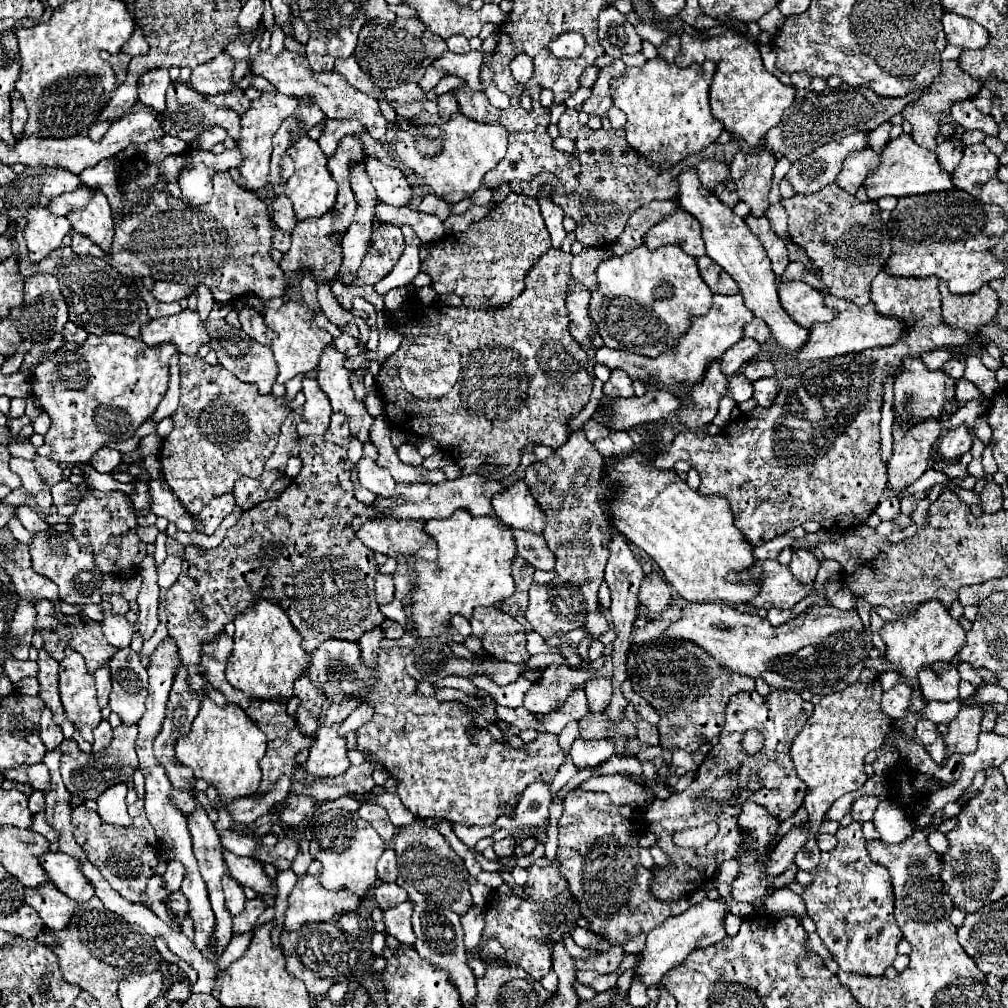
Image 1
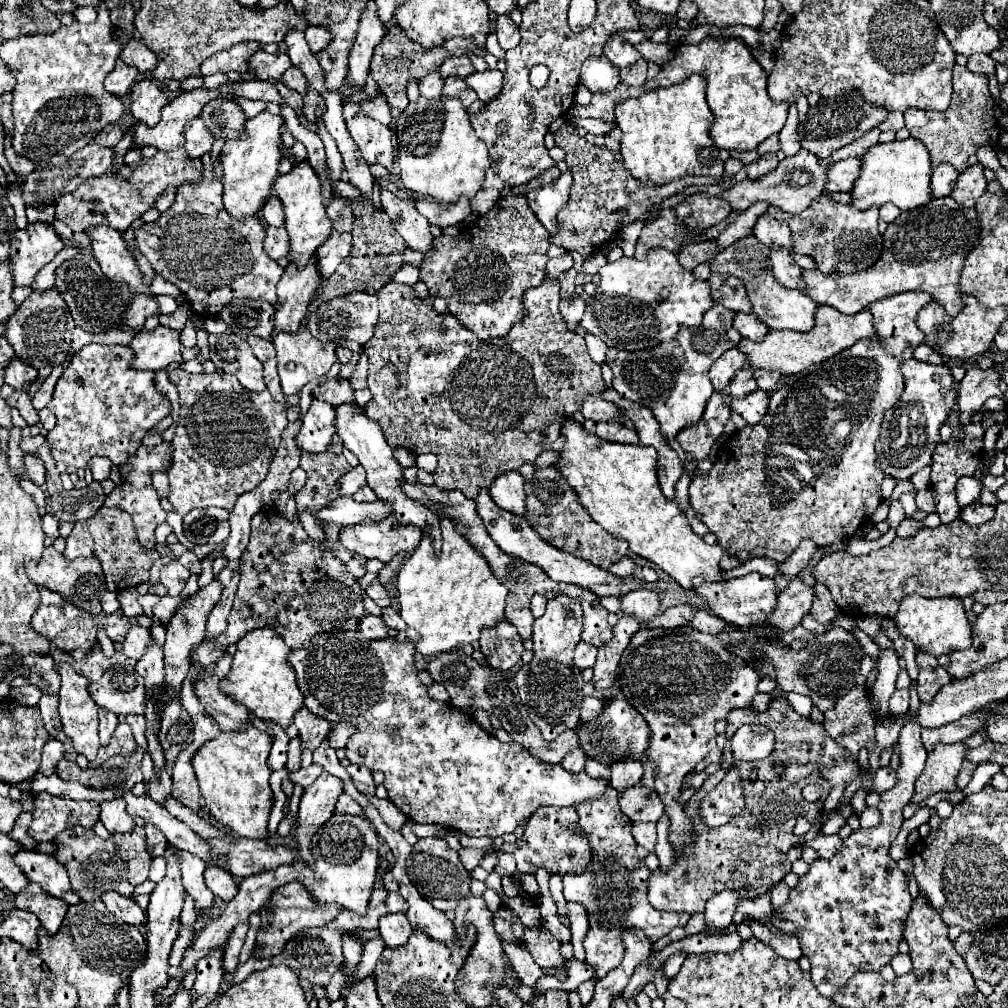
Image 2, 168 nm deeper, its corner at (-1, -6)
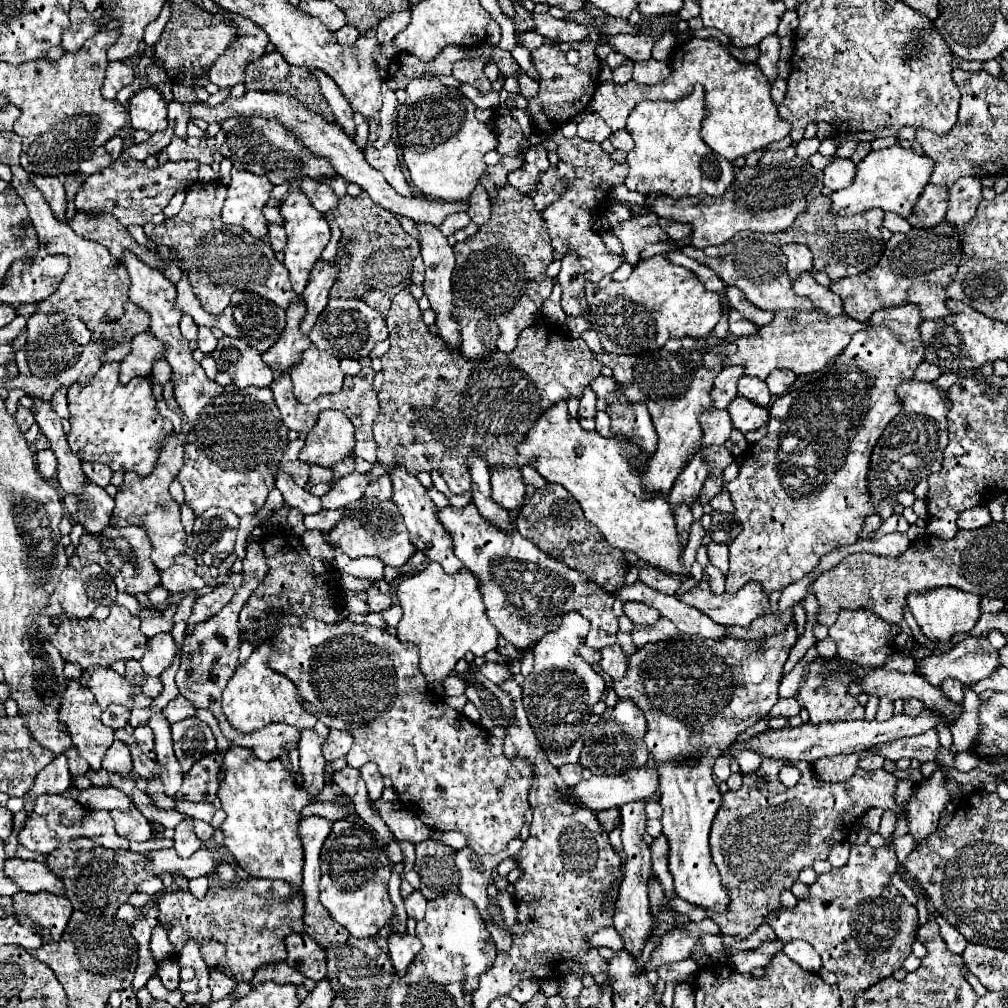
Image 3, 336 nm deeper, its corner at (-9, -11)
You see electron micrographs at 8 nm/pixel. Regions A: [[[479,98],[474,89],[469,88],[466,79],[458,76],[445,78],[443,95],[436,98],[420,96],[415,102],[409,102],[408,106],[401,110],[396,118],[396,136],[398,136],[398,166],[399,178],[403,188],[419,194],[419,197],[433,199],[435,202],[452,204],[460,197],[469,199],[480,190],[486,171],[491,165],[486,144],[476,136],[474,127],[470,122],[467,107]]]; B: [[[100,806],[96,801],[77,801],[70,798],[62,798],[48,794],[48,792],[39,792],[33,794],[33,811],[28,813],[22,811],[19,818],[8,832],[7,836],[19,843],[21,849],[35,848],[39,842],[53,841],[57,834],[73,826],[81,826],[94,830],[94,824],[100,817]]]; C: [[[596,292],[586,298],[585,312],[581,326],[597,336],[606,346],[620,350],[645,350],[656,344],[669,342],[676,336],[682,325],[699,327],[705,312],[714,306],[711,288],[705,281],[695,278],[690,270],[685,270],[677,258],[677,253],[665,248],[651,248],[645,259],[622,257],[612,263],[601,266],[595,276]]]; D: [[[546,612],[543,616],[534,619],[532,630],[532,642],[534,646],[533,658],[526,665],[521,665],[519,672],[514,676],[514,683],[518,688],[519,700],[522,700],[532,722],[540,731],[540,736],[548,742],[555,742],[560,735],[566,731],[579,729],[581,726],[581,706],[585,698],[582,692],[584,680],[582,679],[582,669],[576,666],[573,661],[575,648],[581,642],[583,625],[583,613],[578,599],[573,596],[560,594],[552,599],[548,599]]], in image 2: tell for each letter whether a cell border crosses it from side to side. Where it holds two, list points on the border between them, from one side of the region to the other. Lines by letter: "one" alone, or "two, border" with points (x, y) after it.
A: two, border (442, 96), (457, 97), (466, 107)
B: two, border (31, 813), (27, 832), (37, 842)
C: one
D: one

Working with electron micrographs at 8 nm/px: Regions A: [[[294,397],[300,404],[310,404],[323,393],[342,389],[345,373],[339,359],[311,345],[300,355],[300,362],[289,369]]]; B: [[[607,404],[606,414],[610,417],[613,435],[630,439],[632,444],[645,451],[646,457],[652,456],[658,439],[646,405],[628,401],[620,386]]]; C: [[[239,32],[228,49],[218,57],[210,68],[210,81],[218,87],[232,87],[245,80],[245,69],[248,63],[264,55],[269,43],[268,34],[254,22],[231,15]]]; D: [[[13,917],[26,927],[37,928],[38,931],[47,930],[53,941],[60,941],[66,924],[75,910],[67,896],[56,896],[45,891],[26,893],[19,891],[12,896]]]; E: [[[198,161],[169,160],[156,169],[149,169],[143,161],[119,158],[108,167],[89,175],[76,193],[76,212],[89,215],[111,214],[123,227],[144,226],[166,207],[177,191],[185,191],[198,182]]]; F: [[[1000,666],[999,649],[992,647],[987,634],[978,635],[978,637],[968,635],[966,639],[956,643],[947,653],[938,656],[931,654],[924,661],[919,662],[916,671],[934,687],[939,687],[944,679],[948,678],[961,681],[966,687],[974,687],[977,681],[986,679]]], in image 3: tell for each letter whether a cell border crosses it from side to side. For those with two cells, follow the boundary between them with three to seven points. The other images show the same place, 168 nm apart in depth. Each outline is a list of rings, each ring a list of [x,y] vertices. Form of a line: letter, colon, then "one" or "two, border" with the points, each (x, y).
A: one
B: one
C: one
D: one
E: one
F: one

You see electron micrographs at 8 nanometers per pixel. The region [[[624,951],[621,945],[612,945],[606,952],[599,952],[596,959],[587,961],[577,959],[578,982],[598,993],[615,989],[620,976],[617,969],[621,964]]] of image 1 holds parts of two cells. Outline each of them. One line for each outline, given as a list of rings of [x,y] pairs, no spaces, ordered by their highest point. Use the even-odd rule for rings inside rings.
[[[612,945],[606,952],[599,952],[596,959],[587,961],[584,959],[577,959],[578,970],[597,970],[600,974],[609,974],[616,972],[621,964],[624,951],[621,945]]]
[[[578,970],[578,982],[588,986],[598,993],[606,992],[608,989],[615,989],[620,974],[618,971],[609,974],[600,974],[597,970]]]

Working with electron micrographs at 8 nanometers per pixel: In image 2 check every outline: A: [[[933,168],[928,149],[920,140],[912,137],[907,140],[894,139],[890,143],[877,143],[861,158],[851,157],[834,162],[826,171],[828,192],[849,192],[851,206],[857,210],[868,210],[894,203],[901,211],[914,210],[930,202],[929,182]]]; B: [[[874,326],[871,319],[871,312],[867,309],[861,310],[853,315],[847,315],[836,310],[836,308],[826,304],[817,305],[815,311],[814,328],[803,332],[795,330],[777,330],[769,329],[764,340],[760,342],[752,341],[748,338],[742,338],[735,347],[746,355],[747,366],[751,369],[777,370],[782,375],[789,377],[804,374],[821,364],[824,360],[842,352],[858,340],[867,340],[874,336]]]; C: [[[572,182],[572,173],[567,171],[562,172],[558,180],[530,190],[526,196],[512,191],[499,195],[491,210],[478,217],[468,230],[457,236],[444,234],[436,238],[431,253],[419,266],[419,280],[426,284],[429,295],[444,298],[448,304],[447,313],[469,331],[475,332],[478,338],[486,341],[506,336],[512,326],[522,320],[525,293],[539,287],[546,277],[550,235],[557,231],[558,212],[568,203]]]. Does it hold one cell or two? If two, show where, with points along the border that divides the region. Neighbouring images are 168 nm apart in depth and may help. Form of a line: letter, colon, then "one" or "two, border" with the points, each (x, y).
A: two, border (861, 158), (859, 171), (849, 189), (850, 192)
B: one
C: two, border (526, 196), (527, 205), (550, 234)

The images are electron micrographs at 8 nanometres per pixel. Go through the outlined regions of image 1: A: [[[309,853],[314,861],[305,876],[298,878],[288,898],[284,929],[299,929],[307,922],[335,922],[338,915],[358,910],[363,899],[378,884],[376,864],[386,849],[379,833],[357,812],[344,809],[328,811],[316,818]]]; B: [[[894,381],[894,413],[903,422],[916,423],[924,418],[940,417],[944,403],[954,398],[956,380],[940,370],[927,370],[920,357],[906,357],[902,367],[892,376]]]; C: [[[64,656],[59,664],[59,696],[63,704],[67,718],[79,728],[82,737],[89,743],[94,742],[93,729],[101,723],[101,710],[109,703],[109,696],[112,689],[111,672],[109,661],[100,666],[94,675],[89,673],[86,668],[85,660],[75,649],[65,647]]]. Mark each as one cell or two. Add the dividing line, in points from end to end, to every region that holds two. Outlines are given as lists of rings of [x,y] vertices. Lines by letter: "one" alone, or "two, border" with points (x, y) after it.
A: two, border (314, 859), (316, 858), (321, 864), (319, 881), (324, 887), (350, 889), (364, 897)
B: one
C: two, border (94, 675), (96, 701), (101, 709)

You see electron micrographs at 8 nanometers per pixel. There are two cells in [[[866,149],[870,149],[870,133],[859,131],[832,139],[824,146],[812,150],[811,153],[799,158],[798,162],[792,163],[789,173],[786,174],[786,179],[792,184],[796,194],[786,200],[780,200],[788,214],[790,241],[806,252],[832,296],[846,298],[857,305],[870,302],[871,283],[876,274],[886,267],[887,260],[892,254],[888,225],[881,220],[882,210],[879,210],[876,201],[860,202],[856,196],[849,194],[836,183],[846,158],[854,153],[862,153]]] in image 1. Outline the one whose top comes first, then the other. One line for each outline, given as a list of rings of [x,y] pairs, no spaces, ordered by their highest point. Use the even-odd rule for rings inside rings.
[[[867,131],[854,132],[841,138],[832,139],[818,149],[799,158],[798,162],[792,163],[786,179],[792,184],[795,193],[813,194],[838,181],[839,173],[842,173],[844,162],[847,157],[854,153],[862,153],[870,149],[870,133]]]
[[[837,183],[813,194],[796,193],[791,198],[780,200],[788,214],[788,233],[794,244],[799,245],[820,272],[829,293],[838,298],[846,298],[857,305],[870,302],[871,283],[876,274],[886,267],[892,254],[888,225],[881,220],[881,212],[876,201],[860,202],[856,196],[843,190]]]

